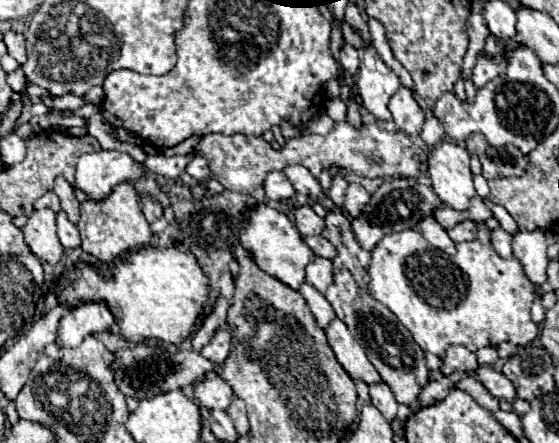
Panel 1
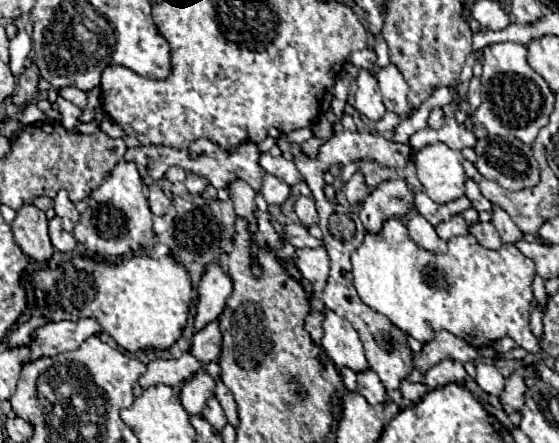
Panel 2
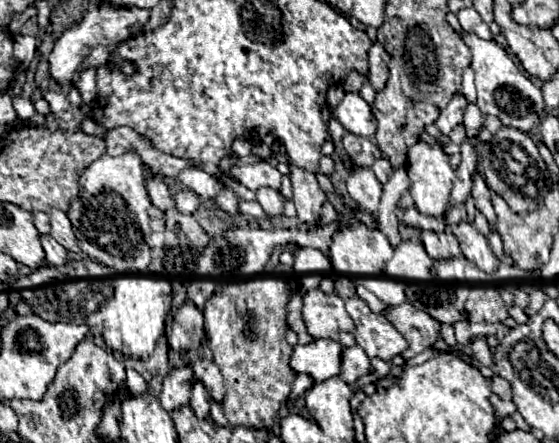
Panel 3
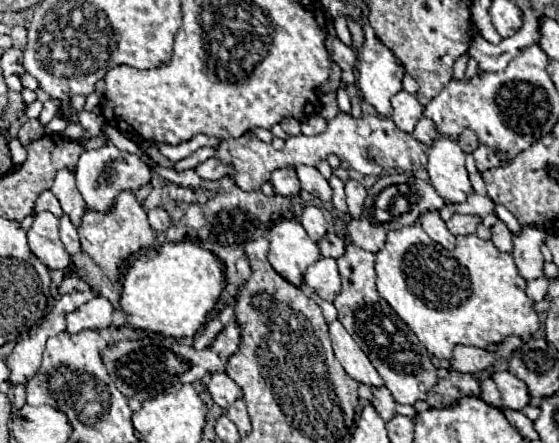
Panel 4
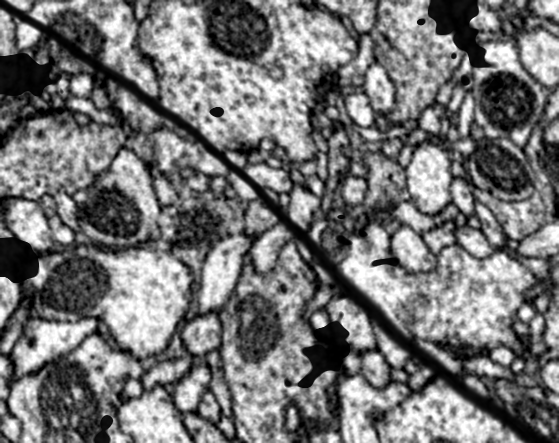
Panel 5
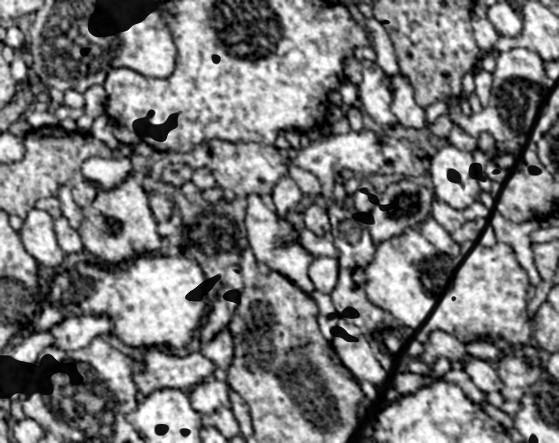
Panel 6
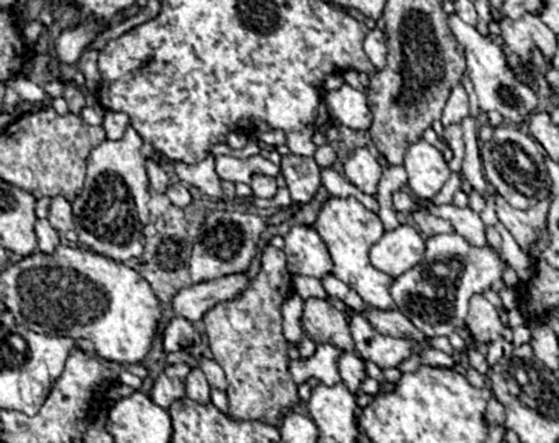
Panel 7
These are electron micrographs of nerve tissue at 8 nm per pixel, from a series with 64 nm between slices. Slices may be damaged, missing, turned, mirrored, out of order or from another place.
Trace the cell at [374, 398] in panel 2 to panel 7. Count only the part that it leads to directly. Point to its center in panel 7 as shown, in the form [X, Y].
[353, 372]

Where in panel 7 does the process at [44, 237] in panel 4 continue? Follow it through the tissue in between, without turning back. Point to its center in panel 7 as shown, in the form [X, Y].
[8, 214]

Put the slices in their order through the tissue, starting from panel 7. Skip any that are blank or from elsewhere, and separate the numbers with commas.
7, 3, 5, 2, 6, 1, 4

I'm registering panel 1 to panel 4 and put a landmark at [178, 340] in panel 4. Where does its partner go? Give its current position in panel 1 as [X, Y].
[176, 343]

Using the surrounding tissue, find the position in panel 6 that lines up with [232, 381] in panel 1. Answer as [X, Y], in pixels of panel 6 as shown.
[239, 383]

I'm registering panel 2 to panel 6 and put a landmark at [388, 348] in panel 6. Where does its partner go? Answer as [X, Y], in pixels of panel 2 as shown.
[376, 342]

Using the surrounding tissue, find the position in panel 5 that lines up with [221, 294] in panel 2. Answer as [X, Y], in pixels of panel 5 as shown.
[230, 282]

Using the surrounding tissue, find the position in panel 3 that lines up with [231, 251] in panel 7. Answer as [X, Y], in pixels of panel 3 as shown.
[235, 265]

